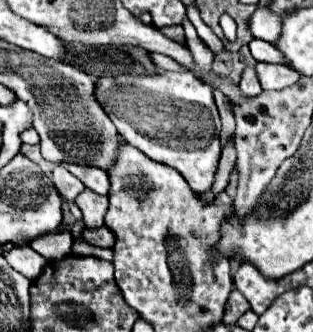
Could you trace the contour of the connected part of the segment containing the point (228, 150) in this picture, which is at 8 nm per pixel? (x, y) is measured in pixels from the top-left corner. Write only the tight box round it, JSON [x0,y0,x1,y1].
[200,138,236,202]

